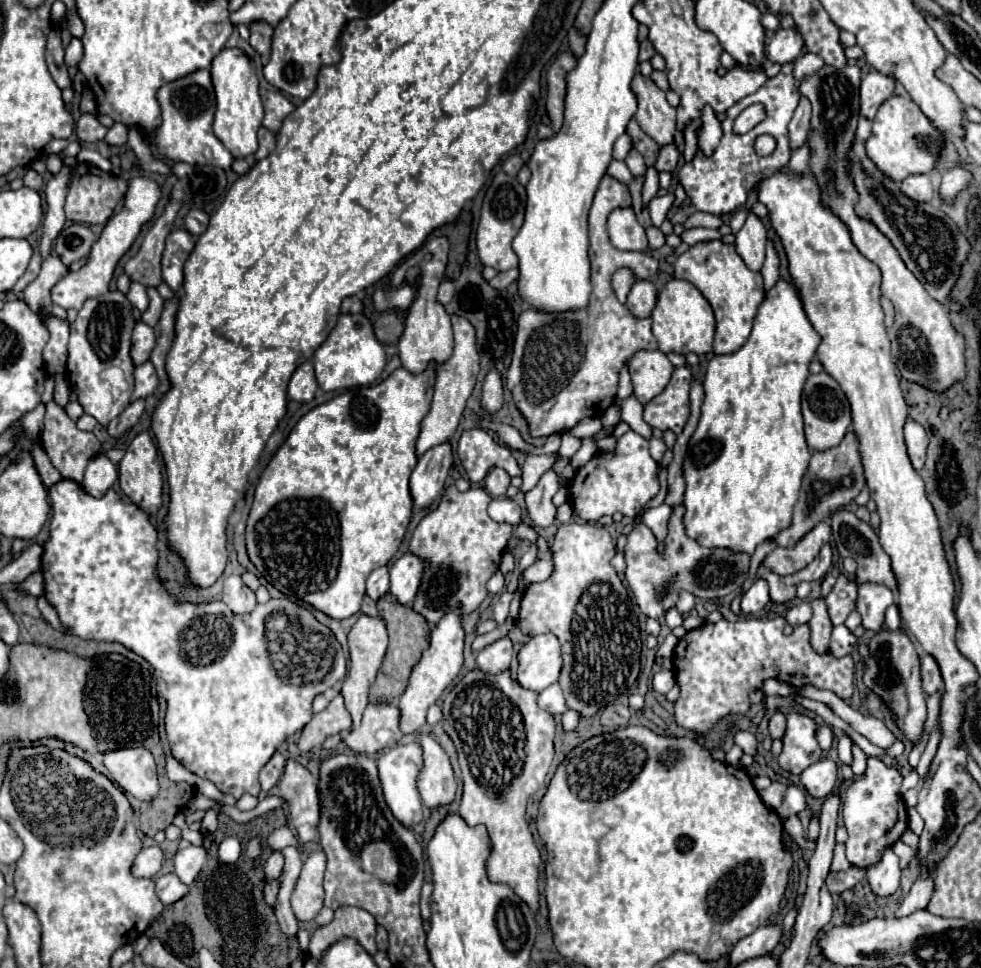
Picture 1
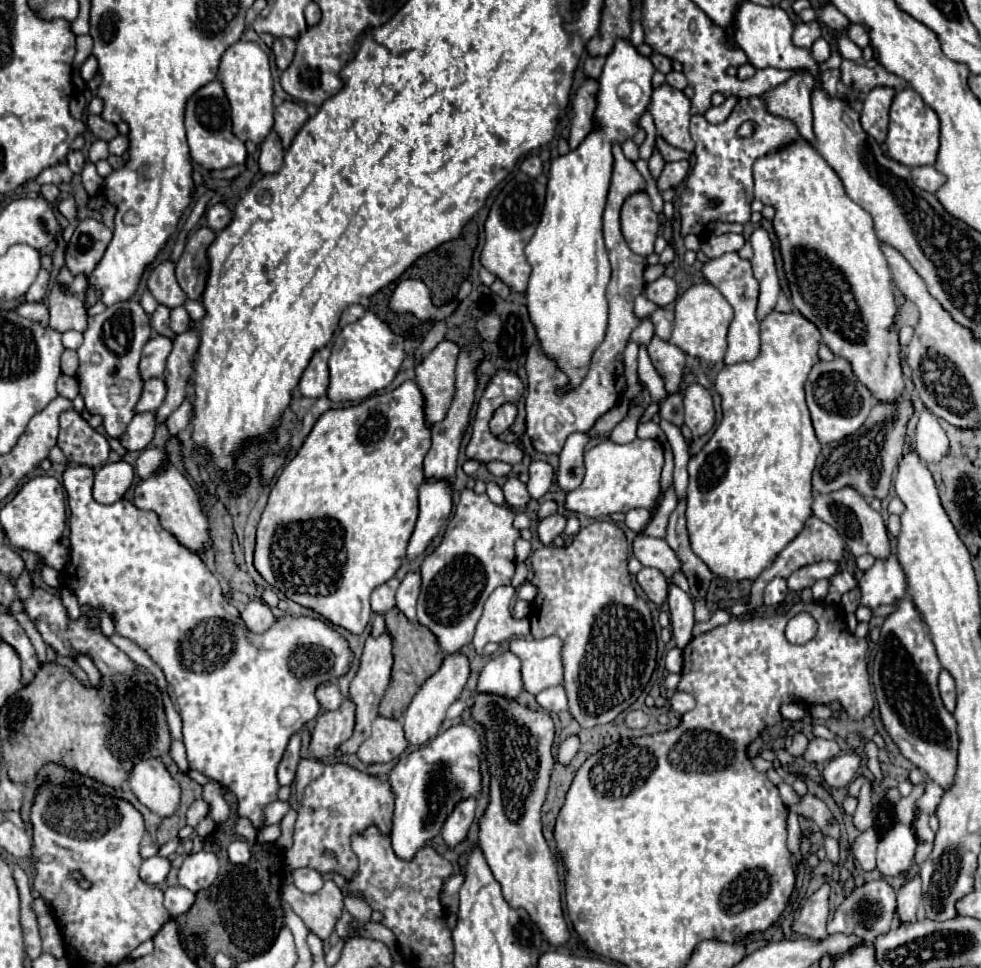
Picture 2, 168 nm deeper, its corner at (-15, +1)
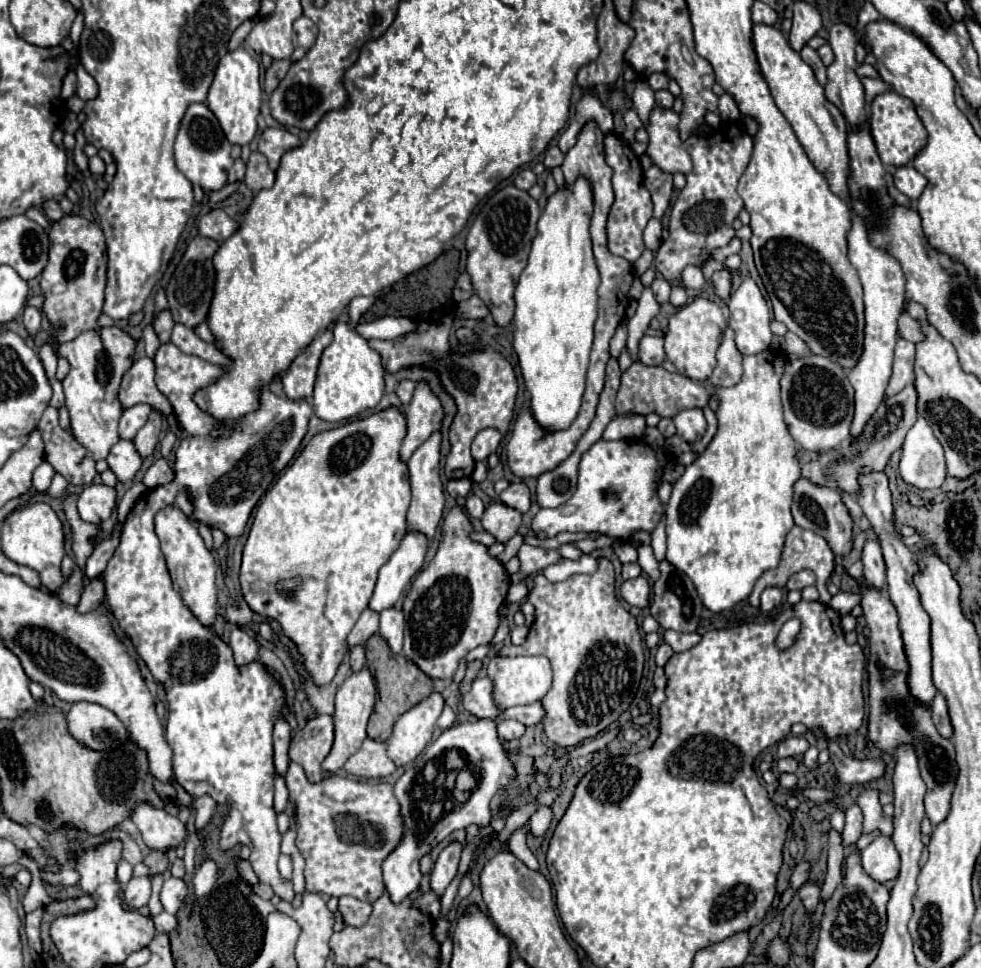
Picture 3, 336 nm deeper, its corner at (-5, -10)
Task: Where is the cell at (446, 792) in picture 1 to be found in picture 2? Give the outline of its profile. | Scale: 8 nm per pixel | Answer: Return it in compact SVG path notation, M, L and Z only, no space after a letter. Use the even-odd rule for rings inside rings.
M465 798L455 806L455 810L449 814L441 830L441 836L449 848L455 848L467 836L473 816L475 816L475 798Z

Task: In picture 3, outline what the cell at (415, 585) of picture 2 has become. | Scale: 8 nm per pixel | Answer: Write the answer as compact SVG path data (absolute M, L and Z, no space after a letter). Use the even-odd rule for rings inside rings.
M391 607L389 611L381 611L379 615L379 635L387 641L391 653L401 655L401 647L403 647L403 613L397 611L395 607Z

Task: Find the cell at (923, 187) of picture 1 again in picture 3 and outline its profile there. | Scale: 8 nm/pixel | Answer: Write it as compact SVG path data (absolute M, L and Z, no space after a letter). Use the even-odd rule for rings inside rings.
M911 163L895 169L893 173L893 185L907 195L911 201L917 201L917 195L921 195L921 191L925 189L925 177L913 169Z

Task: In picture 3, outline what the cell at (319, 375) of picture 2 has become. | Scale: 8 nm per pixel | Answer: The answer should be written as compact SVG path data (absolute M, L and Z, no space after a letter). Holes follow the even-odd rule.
M327 329L325 333L317 335L313 343L293 359L291 367L281 377L283 391L289 399L311 399L319 357L321 357L321 351L331 343L331 339L333 339L333 333L331 329Z

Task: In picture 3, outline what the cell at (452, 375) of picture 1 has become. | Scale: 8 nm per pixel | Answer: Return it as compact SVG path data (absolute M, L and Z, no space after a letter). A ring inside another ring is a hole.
M433 433L415 453L413 457L407 461L407 469L409 469L409 483L411 483L411 507L407 513L407 533L421 533L425 535L429 541L433 539L437 525L441 521L443 515L443 483L439 477L439 447L441 447L441 433Z

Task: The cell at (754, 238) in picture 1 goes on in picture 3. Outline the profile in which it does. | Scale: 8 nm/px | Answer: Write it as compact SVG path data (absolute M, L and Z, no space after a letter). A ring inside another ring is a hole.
M745 277L741 287L731 295L729 313L729 325L735 331L735 345L743 357L769 349L773 339L769 329L771 313L751 277Z

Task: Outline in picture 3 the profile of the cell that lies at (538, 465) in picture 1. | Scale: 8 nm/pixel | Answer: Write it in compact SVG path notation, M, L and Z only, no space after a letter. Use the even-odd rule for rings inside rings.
M519 481L519 483L513 483L509 485L503 493L499 493L497 497L499 503L511 507L511 509L517 509L519 513L527 513L529 507L531 507L531 495L529 495L529 487Z

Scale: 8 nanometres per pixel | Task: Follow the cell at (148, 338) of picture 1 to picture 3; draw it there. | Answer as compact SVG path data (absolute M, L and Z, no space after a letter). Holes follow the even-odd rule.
M143 357L133 363L133 367L123 375L123 383L119 387L119 403L121 409L129 409L137 403L147 403L161 415L169 415L171 403L161 395L155 385L155 363L149 357Z

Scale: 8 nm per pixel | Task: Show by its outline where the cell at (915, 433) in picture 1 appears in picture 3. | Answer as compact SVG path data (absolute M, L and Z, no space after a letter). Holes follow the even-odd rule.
M923 417L917 419L905 437L899 475L907 485L917 489L937 489L947 477L943 447Z

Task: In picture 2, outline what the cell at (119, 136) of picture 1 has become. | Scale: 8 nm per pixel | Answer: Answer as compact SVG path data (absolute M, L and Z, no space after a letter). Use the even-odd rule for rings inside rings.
M119 134L117 138L113 138L113 140L109 142L109 152L111 152L111 154L119 154L119 156L121 156L127 148L129 148L129 136L121 136L121 134Z

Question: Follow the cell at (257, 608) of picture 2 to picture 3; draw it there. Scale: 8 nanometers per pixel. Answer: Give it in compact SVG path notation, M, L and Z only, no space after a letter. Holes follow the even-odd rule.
M233 629L231 631L231 641L229 641L229 647L233 651L233 657L235 657L235 663L237 667L243 667L247 663L253 663L257 659L257 643L255 639L243 631L243 629Z

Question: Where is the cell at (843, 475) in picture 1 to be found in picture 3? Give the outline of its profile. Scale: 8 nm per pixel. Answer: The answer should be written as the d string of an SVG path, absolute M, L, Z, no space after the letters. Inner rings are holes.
M907 385L903 391L899 391L893 397L887 397L879 409L875 411L873 419L867 423L863 435L855 441L847 441L841 447L837 447L835 451L827 451L821 453L821 457L817 461L809 461L805 465L801 465L801 475L807 479L813 479L813 483L821 483L821 485L829 485L829 487L839 487L847 493L857 493L857 475L861 471L883 471L889 457L893 455L893 451L897 451L903 445L903 439L907 435L907 431L913 427L913 423L917 421L917 391L915 385Z

